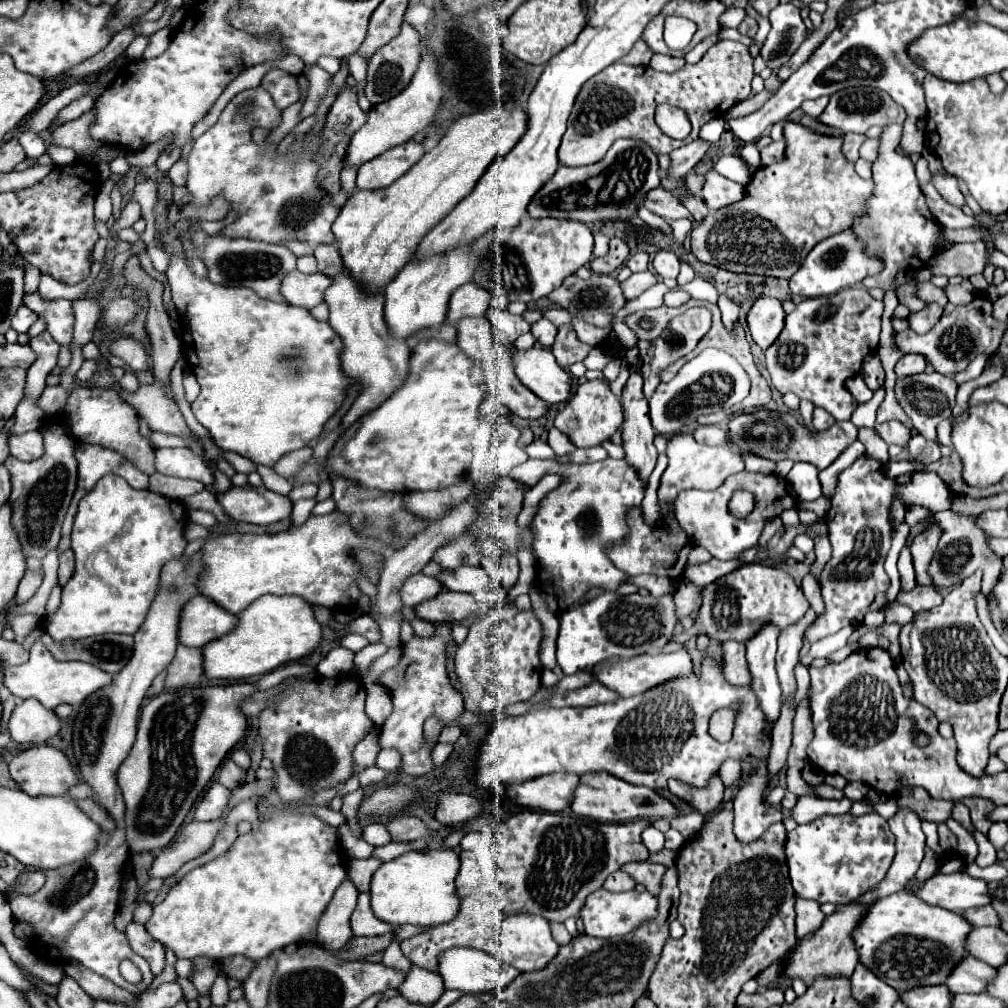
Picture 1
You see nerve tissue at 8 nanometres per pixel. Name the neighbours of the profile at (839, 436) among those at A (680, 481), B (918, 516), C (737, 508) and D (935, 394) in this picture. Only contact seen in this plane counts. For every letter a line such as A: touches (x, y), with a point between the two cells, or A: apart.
A: touches (734, 450)
B: apart
C: apart
D: apart

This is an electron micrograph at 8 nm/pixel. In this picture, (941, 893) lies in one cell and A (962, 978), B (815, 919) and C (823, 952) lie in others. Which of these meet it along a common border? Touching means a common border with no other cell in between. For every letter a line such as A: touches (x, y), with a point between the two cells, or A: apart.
A: apart
B: apart
C: apart

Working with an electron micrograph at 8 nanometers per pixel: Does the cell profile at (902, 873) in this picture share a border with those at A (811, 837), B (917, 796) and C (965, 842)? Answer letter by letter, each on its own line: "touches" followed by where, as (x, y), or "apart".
A: touches (891, 863)
B: touches (913, 810)
C: apart

